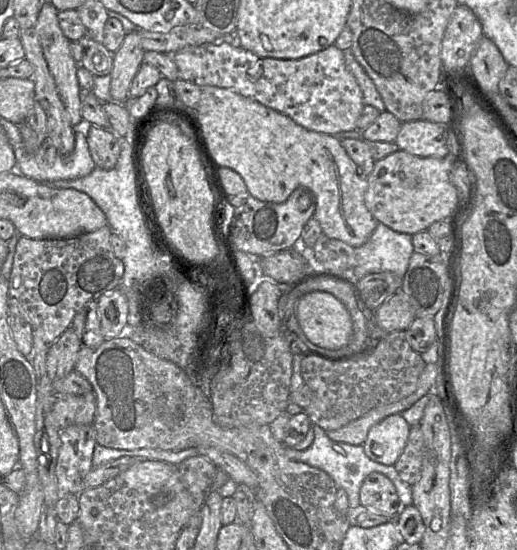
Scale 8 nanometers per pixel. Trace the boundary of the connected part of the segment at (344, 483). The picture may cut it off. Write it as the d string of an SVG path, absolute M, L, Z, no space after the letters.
M312 425L312 428L314 430L314 441L311 446L303 451L286 448L286 456L293 461L302 462L326 472L338 488L346 492L349 507L354 508L360 505L361 485L372 472L382 473L392 481L402 505L412 504L412 485L401 480L394 466L386 466L369 459L364 452L363 445L354 446L345 442L334 442L327 436L326 431L318 425Z

